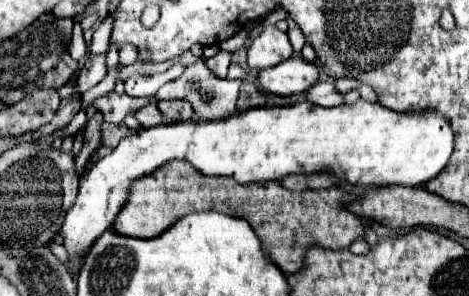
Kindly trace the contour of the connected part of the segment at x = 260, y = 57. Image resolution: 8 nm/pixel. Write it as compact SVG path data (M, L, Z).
M266 26L248 48L248 66L254 70L270 68L282 60L288 60L290 56L292 46L288 42L288 36L276 26Z

